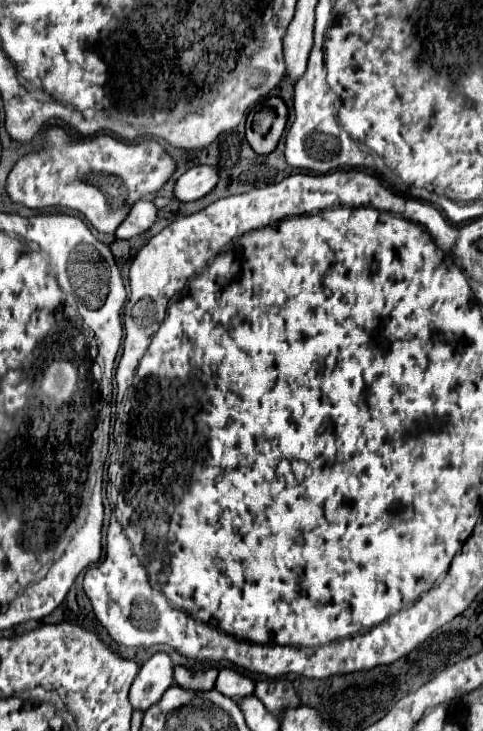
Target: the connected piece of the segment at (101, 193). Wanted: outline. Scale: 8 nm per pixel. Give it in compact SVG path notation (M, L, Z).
M51 127L47 131L47 147L41 153L31 153L21 157L13 171L7 177L7 193L15 203L21 203L29 209L43 209L43 207L69 207L73 211L83 213L89 223L101 233L115 233L119 223L127 217L131 203L137 199L159 191L171 173L175 171L175 161L161 149L157 141L141 141L141 143L125 143L113 139L109 135L97 135L89 141L71 141L67 131L59 127Z

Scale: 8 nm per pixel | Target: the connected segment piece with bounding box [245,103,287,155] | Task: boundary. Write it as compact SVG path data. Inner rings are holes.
M277 103L277 115L275 115L273 125L269 127L269 133L267 135L259 135L257 131L253 131L253 127L249 123L247 125L247 133L245 133L247 135L247 143L251 145L251 149L255 153L269 155L277 147L277 141L279 141L283 129L285 129L285 125L287 125L287 107Z

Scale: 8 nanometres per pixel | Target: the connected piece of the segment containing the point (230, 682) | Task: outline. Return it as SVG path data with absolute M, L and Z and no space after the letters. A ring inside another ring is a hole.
M219 669L215 689L229 699L243 699L247 695L253 695L253 681L235 669Z

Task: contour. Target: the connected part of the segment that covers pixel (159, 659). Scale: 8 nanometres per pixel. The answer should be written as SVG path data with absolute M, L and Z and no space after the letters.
M159 651L143 663L131 685L129 701L133 709L145 711L153 703L157 703L161 695L167 691L167 687L171 687L171 683L173 683L173 663L167 653Z

